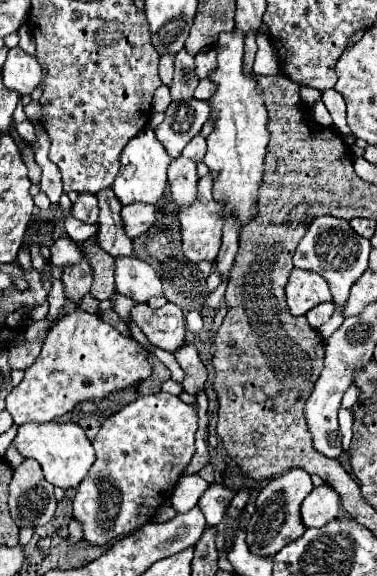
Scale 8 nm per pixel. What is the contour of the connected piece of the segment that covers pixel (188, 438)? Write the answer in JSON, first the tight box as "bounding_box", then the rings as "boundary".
{"bounding_box":[74,391,198,545],"boundary":[[[162,391],[144,395],[106,419],[92,441],[96,461],[74,497],[74,517],[84,525],[88,543],[104,545],[152,519],[160,503],[170,499],[180,473],[194,455],[196,429],[198,417],[192,405]]]}

